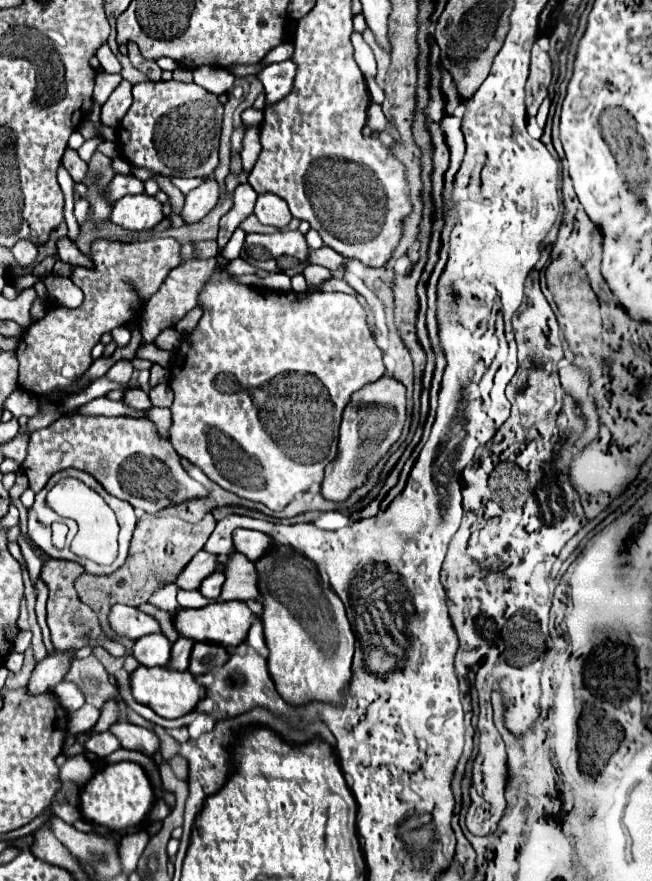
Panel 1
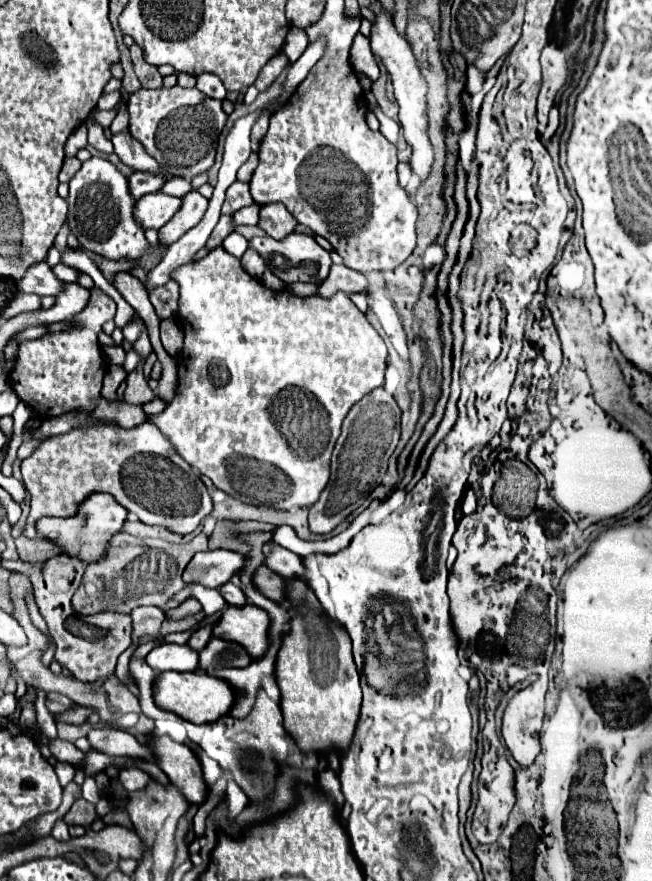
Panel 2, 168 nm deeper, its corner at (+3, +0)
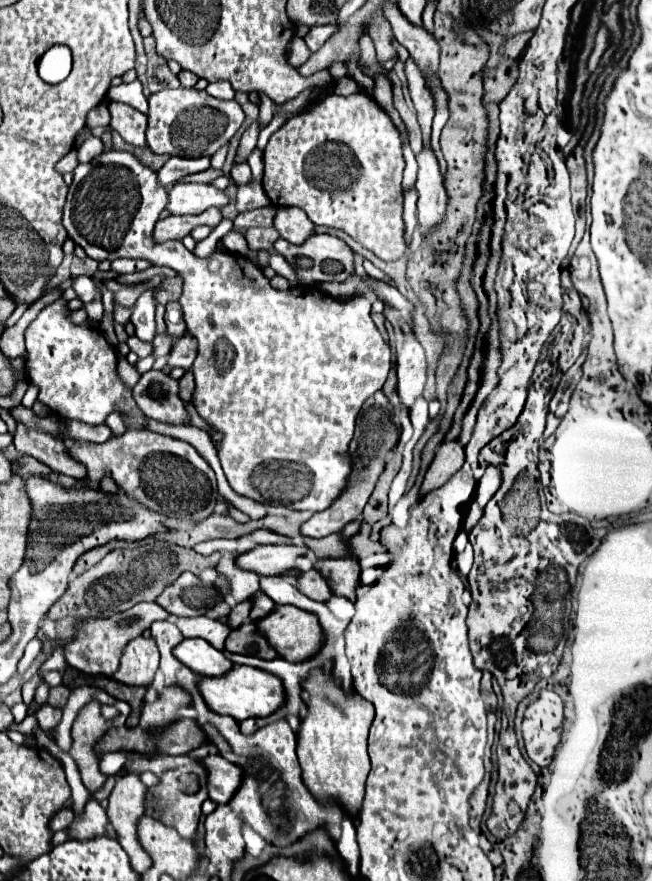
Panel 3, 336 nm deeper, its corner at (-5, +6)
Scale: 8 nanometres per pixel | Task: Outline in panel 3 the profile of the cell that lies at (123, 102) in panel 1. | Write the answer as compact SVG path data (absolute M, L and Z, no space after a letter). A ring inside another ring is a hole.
M102 102L98 104L92 112L88 112L86 116L86 126L88 128L96 128L96 126L108 126L110 124L110 112L108 112L108 104Z

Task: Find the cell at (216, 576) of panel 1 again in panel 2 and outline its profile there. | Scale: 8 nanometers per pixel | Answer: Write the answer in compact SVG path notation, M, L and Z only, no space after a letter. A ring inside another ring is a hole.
M226 582L226 584L222 584L218 590L220 590L222 598L224 598L228 604L234 604L234 606L244 606L244 604L246 604L242 590L240 590L238 586L234 586L232 582Z

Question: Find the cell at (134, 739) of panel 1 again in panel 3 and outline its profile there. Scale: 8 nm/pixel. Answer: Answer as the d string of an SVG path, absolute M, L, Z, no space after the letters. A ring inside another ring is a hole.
M210 754L204 760L204 766L208 770L208 794L214 802L226 804L232 800L236 790L240 788L244 780L244 770L240 766L224 760L220 754Z

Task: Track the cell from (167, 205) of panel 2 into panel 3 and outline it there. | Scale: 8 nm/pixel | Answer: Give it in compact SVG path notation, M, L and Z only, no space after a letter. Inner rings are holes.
M176 184L170 188L170 214L202 214L210 206L222 208L230 202L224 190L212 184Z

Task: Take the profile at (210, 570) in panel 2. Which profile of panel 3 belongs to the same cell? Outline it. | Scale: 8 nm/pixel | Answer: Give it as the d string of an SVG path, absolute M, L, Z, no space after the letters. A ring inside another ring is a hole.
M306 544L288 546L256 546L254 550L238 558L238 566L244 570L256 570L260 576L280 576L296 570L296 558L306 556Z

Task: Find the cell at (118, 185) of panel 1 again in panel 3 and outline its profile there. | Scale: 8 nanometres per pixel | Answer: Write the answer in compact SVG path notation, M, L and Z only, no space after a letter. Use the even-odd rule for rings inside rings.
M172 156L162 170L158 170L158 178L160 184L164 186L172 186L174 182L178 182L180 178L194 174L194 172L202 172L210 168L210 156L204 158L180 158L180 156Z

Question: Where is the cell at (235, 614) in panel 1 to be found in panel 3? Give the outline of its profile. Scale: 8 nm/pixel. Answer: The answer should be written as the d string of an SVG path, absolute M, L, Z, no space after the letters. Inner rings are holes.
M278 606L276 614L270 614L258 626L288 662L304 662L316 656L326 640L316 614L296 606Z

